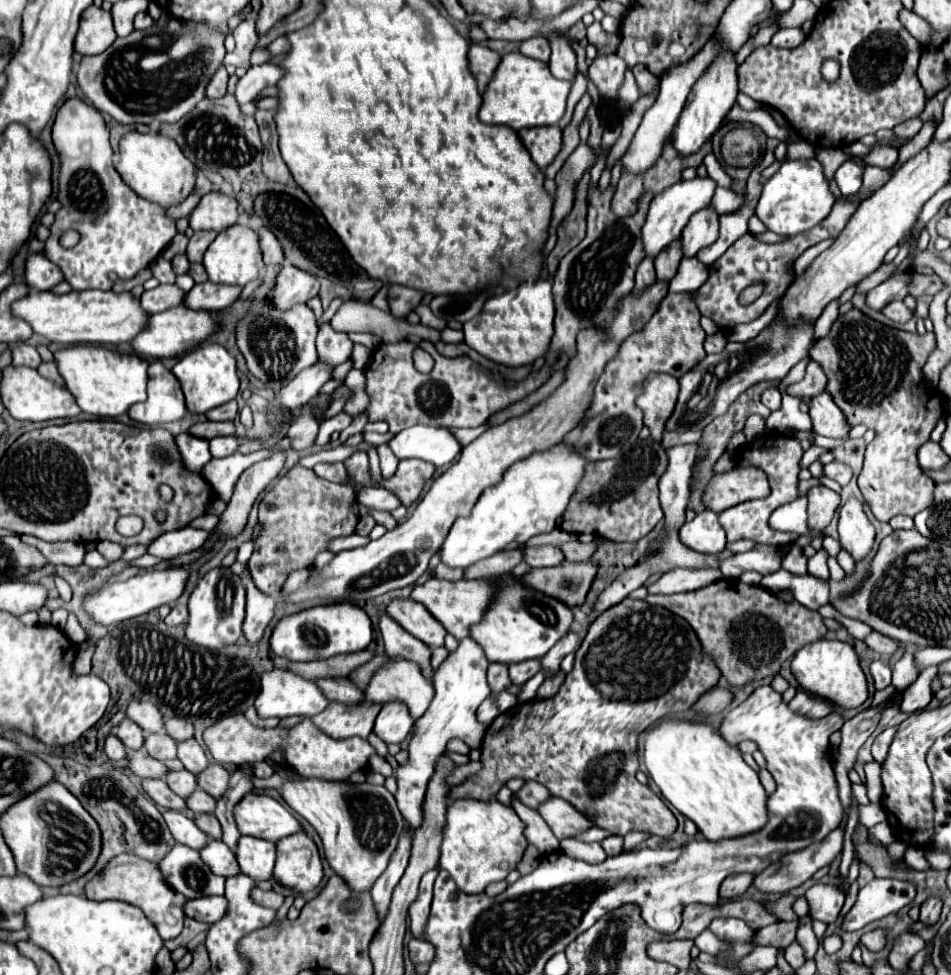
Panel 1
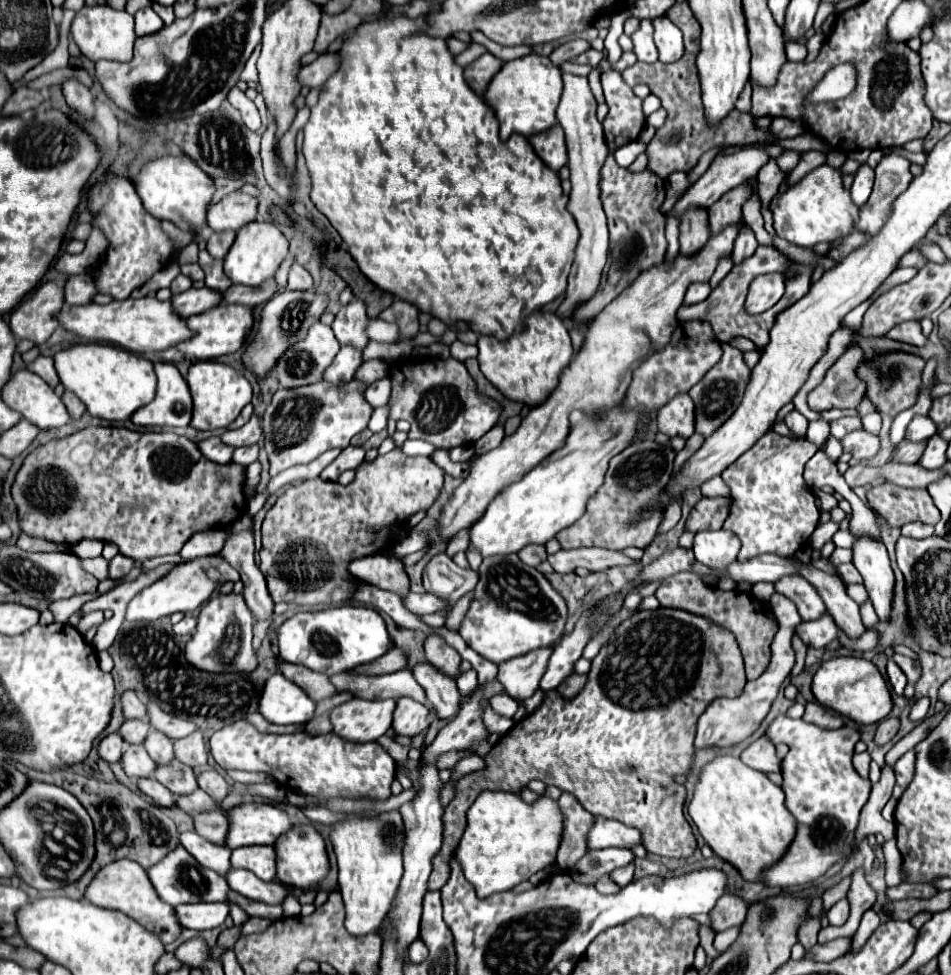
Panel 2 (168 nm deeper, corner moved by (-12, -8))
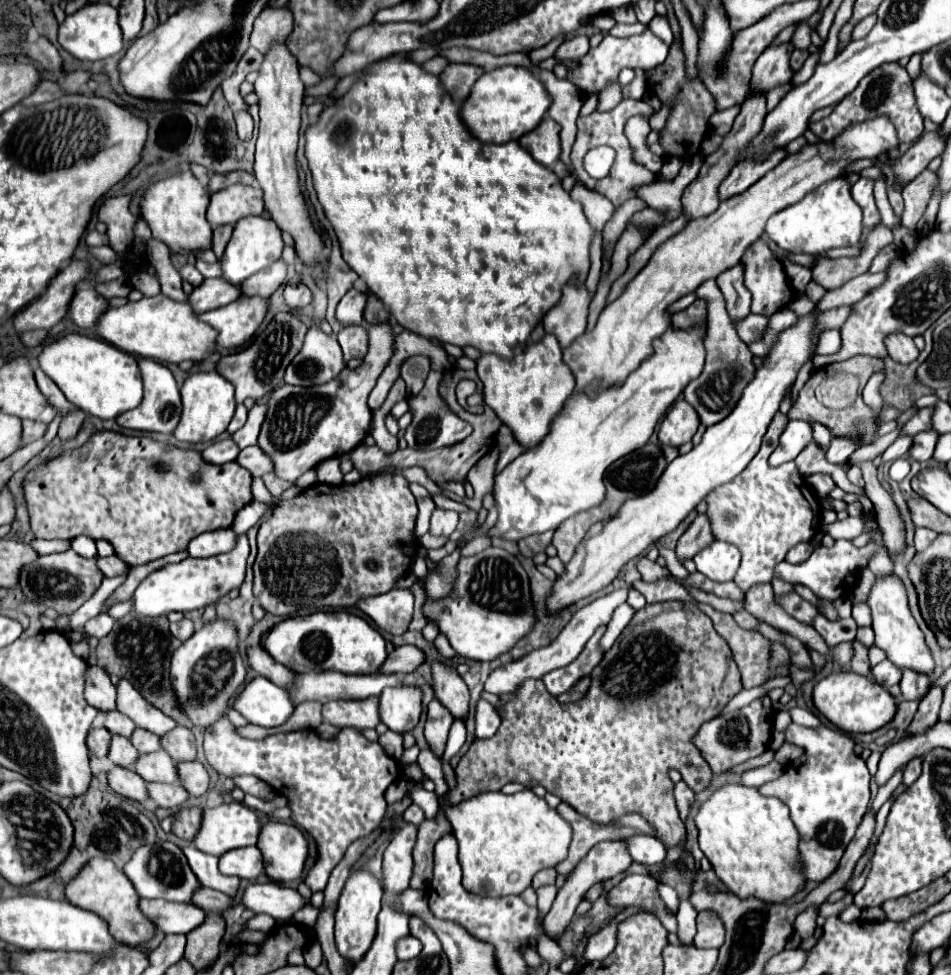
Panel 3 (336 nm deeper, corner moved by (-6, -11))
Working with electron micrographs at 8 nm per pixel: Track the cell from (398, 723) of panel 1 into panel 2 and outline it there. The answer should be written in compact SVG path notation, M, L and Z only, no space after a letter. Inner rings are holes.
M400 697L396 701L396 711L394 711L394 731L396 735L408 735L414 737L422 731L428 729L430 725L430 711L418 703L418 701L410 701L408 697Z

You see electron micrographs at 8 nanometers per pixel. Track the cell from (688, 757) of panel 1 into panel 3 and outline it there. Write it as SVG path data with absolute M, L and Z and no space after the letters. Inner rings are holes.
M724 784L714 790L706 802L702 802L698 814L694 816L694 822L700 832L700 850L710 860L716 876L736 896L756 896L768 902L784 902L804 886L806 880L798 870L798 832L788 816L788 808L778 798L764 796L758 788L744 784Z

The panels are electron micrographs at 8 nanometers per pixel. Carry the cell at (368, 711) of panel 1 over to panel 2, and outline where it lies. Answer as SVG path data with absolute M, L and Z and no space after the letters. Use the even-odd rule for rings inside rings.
M350 699L332 709L330 721L334 733L352 741L376 741L392 725L396 703L392 699L366 701Z

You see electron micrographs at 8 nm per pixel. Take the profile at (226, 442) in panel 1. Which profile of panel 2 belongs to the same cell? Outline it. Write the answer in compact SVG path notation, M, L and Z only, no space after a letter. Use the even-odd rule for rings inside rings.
M250 445L250 447L238 447L236 451L234 451L234 457L232 457L232 461L234 463L238 463L238 465L244 465L244 467L248 467L250 463L254 463L256 459L258 459L258 445Z

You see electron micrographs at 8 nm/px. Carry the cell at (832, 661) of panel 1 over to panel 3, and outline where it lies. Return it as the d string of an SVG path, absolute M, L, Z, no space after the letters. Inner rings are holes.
M834 668L826 678L822 678L814 686L814 706L834 726L838 726L848 734L874 732L882 728L886 722L890 722L892 716L896 714L896 700L884 686L880 686L868 676L856 674L852 670L840 670L840 668Z

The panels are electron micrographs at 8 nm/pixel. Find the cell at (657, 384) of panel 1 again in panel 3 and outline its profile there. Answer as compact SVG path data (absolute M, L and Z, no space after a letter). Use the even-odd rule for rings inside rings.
M678 398L672 404L672 408L666 412L664 420L660 422L658 440L662 444L670 444L678 448L680 444L692 440L698 426L700 426L700 418L696 416L696 410L684 398Z

